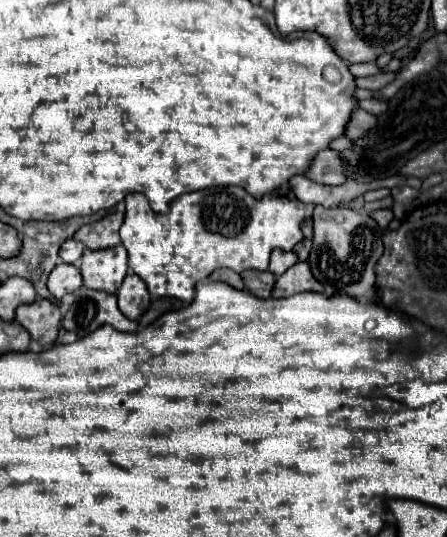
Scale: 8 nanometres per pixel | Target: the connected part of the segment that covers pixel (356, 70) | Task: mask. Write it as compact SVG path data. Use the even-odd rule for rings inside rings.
M363 63L363 65L349 65L349 69L351 69L351 73L353 73L355 77L369 77L369 75L377 75L377 73L381 73L381 71L383 71L381 67L377 67L377 63Z

